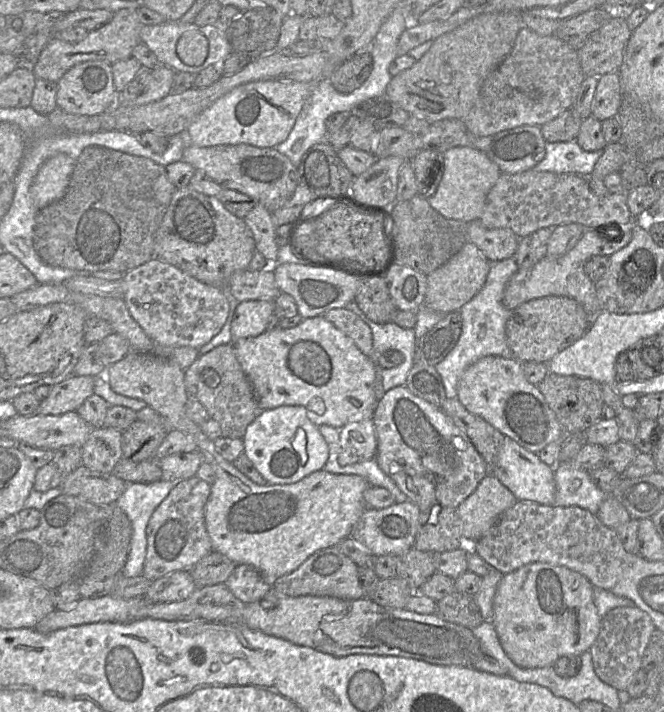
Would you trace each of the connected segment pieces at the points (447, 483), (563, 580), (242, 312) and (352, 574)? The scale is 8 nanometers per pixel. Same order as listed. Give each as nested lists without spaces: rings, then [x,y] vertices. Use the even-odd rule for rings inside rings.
[[[406,386],[384,393],[373,414],[377,436],[376,461],[423,512],[434,505],[458,508],[489,474],[489,467],[471,440],[439,408],[414,396]]]
[[[530,563],[503,575],[494,596],[491,622],[509,659],[521,668],[542,668],[562,656],[581,656],[589,650],[601,625],[593,588],[582,574],[549,563]]]
[[[247,300],[238,303],[231,323],[233,340],[252,338],[268,329],[274,314],[274,300]]]
[[[336,547],[315,552],[296,570],[279,577],[273,587],[277,592],[290,597],[309,595],[356,600],[365,596],[365,591],[359,580],[358,566]]]

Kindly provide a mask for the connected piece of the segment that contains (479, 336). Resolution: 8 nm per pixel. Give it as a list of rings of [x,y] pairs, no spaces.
[[[515,257],[490,262],[490,271],[483,288],[459,310],[462,318],[461,335],[454,348],[434,366],[441,376],[446,398],[457,397],[458,383],[463,373],[479,359],[487,356],[515,359],[506,338],[506,324],[511,311],[504,307],[502,299],[507,283],[517,271]]]

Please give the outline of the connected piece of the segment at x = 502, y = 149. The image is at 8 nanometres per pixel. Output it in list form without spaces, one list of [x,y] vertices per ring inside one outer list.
[[[522,125],[490,136],[470,135],[467,145],[483,151],[502,173],[533,169],[546,155],[546,140],[539,126]]]

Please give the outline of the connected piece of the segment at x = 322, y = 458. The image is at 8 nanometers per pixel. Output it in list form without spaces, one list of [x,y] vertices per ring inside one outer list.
[[[301,406],[262,410],[249,424],[242,439],[244,453],[269,484],[296,483],[322,470],[328,460],[327,443]]]

